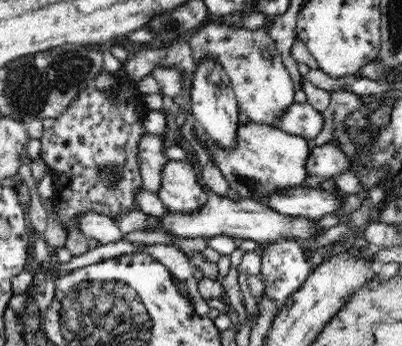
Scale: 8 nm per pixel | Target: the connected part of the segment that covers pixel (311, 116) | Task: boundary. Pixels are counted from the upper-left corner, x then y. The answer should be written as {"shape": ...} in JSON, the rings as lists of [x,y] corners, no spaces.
{"shape":[[[292,103],[275,122],[282,132],[301,136],[306,140],[315,139],[322,130],[324,119],[310,103]]]}

